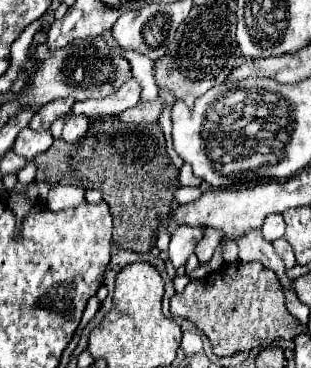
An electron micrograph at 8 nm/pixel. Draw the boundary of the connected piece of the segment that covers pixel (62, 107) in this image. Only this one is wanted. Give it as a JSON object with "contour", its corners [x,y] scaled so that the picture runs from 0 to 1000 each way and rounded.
{"contour":[[[228,266],[170,272],[164,283],[145,283],[138,293],[125,293],[125,304],[119,304],[113,321],[93,332],[93,342],[100,342],[106,353],[158,353],[164,332],[170,332],[177,321],[190,321],[196,310],[215,310],[235,283],[241,283],[241,272],[228,272]]]}

